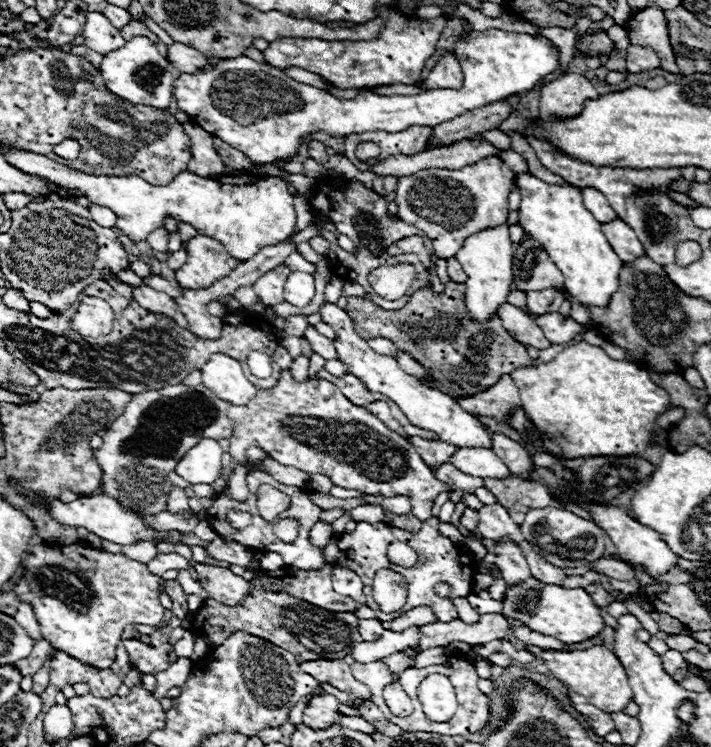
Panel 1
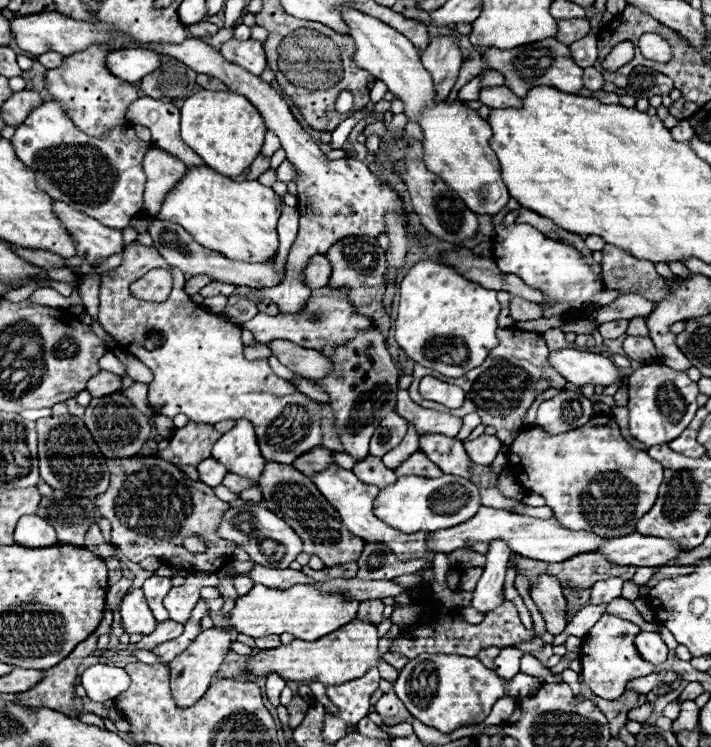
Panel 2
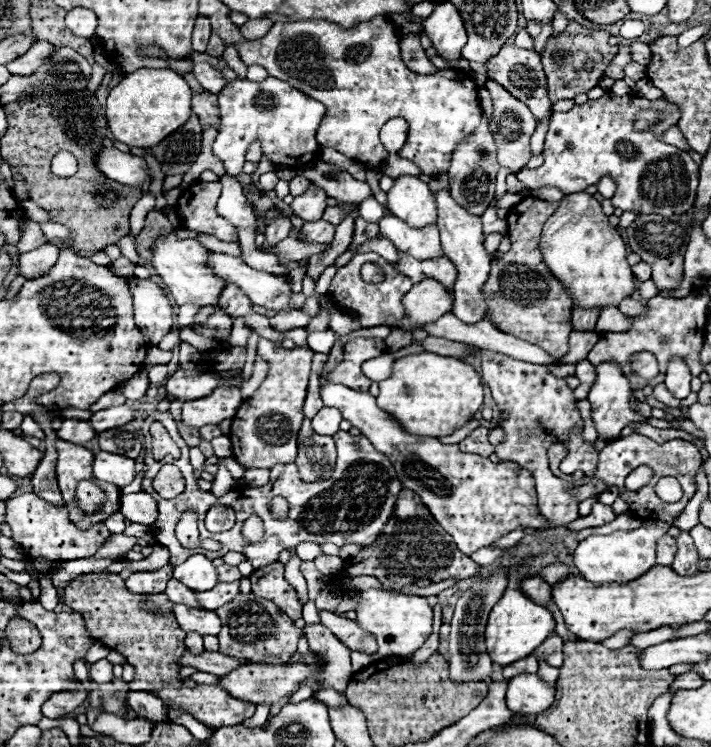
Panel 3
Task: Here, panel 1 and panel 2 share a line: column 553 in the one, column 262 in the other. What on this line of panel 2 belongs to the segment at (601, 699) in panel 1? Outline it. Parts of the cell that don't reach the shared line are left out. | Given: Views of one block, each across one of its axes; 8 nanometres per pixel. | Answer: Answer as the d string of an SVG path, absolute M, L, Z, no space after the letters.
M352 620L332 634L322 636L320 640L292 640L290 644L280 644L272 650L260 650L250 658L246 668L256 676L280 674L284 680L294 682L322 682L322 684L344 684L358 676L364 676L372 666L380 664L378 654L378 626L362 620Z

